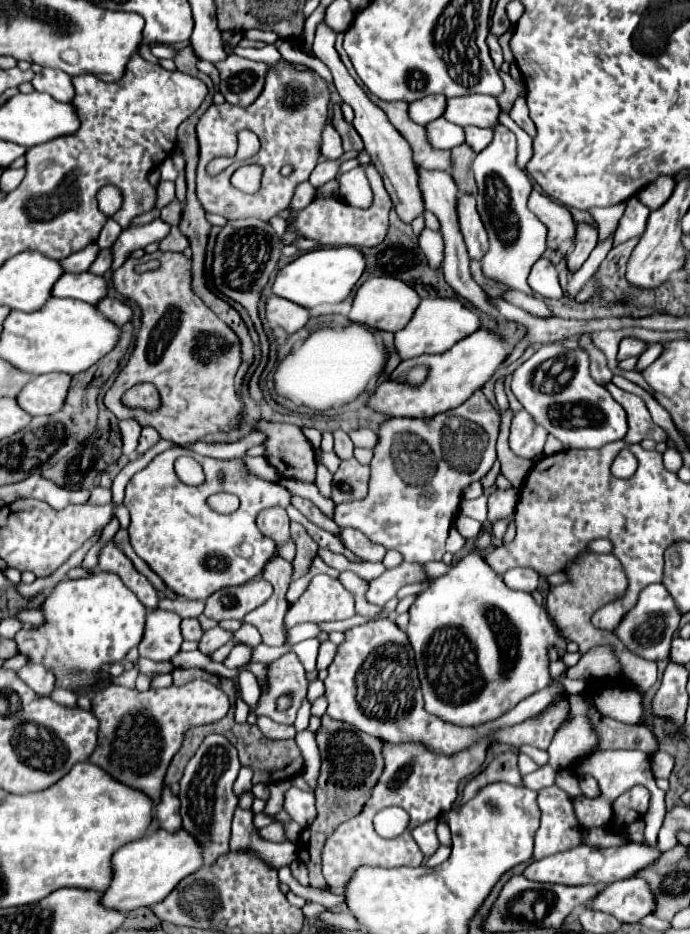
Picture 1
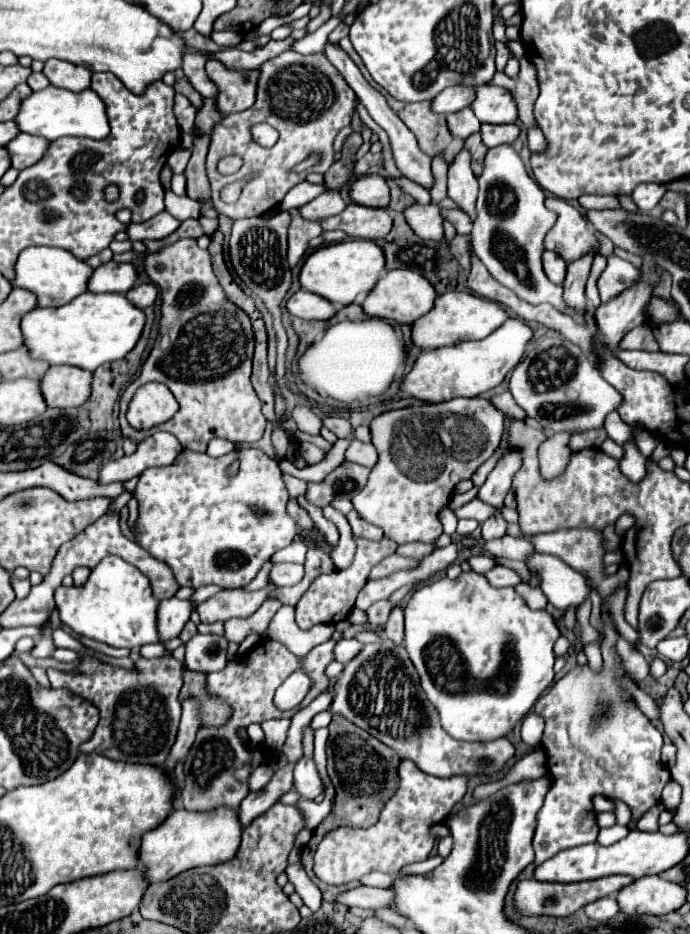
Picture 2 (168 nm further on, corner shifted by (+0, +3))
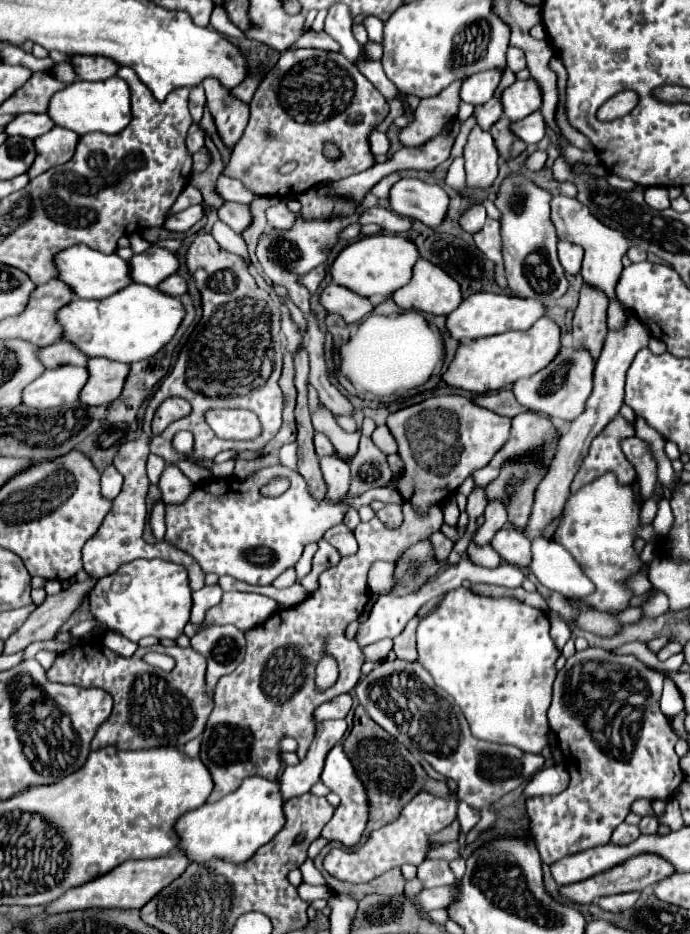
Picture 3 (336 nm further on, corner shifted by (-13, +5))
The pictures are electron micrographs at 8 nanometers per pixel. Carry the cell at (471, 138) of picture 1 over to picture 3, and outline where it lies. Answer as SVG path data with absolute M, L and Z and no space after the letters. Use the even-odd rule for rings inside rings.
M537 110L519 122L511 122L511 132L525 144L537 144L545 136L545 122L541 112Z

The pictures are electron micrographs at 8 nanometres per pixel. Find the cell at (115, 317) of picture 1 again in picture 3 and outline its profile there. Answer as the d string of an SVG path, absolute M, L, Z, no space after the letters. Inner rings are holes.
M177 274L165 278L157 288L159 288L163 294L171 294L171 296L181 296L181 294L187 292L187 284L185 284L185 280L183 280L181 276L177 276Z

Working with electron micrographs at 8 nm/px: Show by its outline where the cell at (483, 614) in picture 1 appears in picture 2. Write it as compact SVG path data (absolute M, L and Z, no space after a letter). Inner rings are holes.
M462 572L456 580L448 580L446 576L430 582L430 584L422 584L420 588L416 588L416 592L412 594L412 598L408 600L406 608L404 608L404 626L406 626L406 640L404 640L404 648L414 664L414 668L418 670L420 676L420 684L422 690L426 692L426 696L430 698L430 702L434 702L440 718L442 718L442 728L456 740L468 740L468 742L492 742L498 738L506 738L514 726L518 722L522 722L526 718L526 714L532 710L532 706L536 704L536 700L540 698L540 694L544 694L544 690L548 690L554 682L554 652L552 646L560 636L558 626L554 624L552 616L546 610L530 610L526 606L526 602L516 594L514 588L494 588L486 582L484 574L476 574L476 572Z

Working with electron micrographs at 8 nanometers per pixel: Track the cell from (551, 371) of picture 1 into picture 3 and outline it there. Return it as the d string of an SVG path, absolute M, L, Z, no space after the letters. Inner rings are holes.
M561 346L559 356L555 356L555 360L551 364L547 364L547 368L539 370L535 376L517 380L513 384L513 394L519 400L519 404L523 404L531 410L543 412L551 418L571 422L571 420L575 420L575 416L583 414L587 396L591 396L593 368L595 368L595 360L593 360L593 356L589 356L589 352L585 348Z

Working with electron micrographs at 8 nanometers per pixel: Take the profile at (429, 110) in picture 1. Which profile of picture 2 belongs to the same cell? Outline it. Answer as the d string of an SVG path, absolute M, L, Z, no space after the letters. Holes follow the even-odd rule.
M450 86L434 98L434 110L448 114L448 112L458 112L466 106L470 106L476 98L476 88L474 86Z

